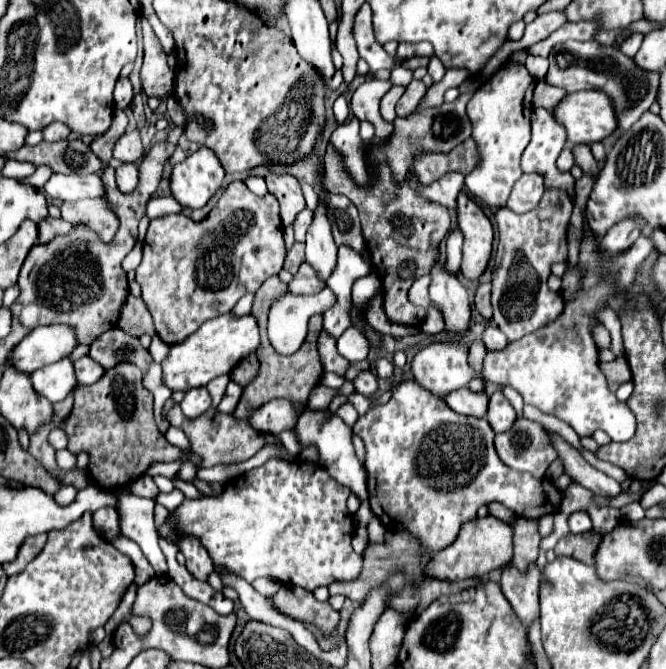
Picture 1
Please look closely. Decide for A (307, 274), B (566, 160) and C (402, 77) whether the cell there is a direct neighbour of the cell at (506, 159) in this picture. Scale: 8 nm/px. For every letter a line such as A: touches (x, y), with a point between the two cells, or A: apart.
A: apart
B: apart
C: apart

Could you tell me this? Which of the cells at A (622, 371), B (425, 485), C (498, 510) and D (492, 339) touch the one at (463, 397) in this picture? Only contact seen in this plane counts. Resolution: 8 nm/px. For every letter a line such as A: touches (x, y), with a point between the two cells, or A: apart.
A: apart
B: touches (460, 413)
C: apart
D: apart

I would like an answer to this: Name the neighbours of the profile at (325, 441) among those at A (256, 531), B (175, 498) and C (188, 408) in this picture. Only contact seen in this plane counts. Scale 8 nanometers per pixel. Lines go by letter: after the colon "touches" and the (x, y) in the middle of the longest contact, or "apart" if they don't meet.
A: touches (334, 478)
B: apart
C: apart

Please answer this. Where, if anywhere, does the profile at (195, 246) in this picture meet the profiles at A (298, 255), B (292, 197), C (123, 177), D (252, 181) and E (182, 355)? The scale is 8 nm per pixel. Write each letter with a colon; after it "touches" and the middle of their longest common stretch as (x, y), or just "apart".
A: touches (284, 260)
B: touches (279, 206)
C: apart
D: touches (249, 189)
E: touches (199, 327)

